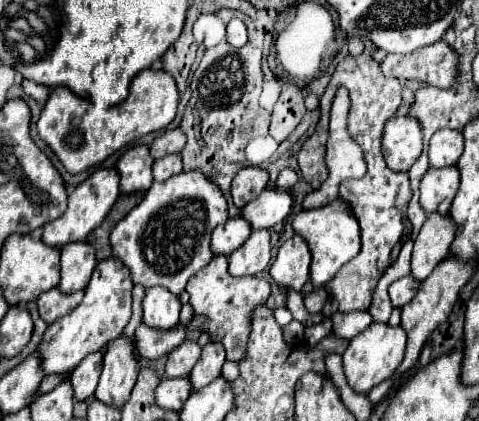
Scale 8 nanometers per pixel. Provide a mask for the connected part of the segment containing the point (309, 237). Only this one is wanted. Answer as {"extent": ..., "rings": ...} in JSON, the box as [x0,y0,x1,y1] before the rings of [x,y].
{"extent":[292,199,360,289],"rings":[[[336,199],[324,207],[318,209],[306,209],[298,213],[292,219],[292,227],[296,233],[300,233],[312,253],[312,263],[310,263],[310,283],[314,289],[324,287],[338,271],[342,265],[346,265],[356,253],[360,251],[360,227],[356,217],[352,215],[352,209],[348,209],[348,203],[342,199]]]}

